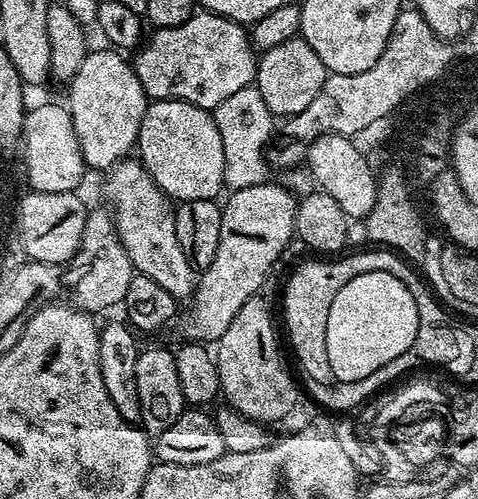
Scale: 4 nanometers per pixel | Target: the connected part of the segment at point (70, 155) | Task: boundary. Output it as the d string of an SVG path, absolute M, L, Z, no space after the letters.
M46 102L43 106L32 105L25 111L25 127L22 132L22 152L24 178L30 181L29 189L35 194L44 192L77 191L82 182L84 163L79 150L78 137L70 119L69 109L65 105L57 106Z

